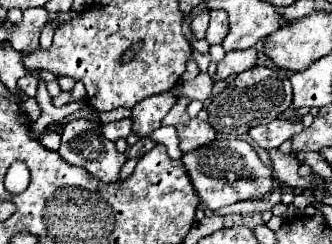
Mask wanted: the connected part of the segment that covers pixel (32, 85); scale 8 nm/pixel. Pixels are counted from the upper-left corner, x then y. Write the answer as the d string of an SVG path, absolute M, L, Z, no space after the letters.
M26 72L26 76L24 76L24 78L20 78L18 86L20 86L20 90L24 90L28 96L36 96L36 90L38 90L38 80L36 80L30 72Z

